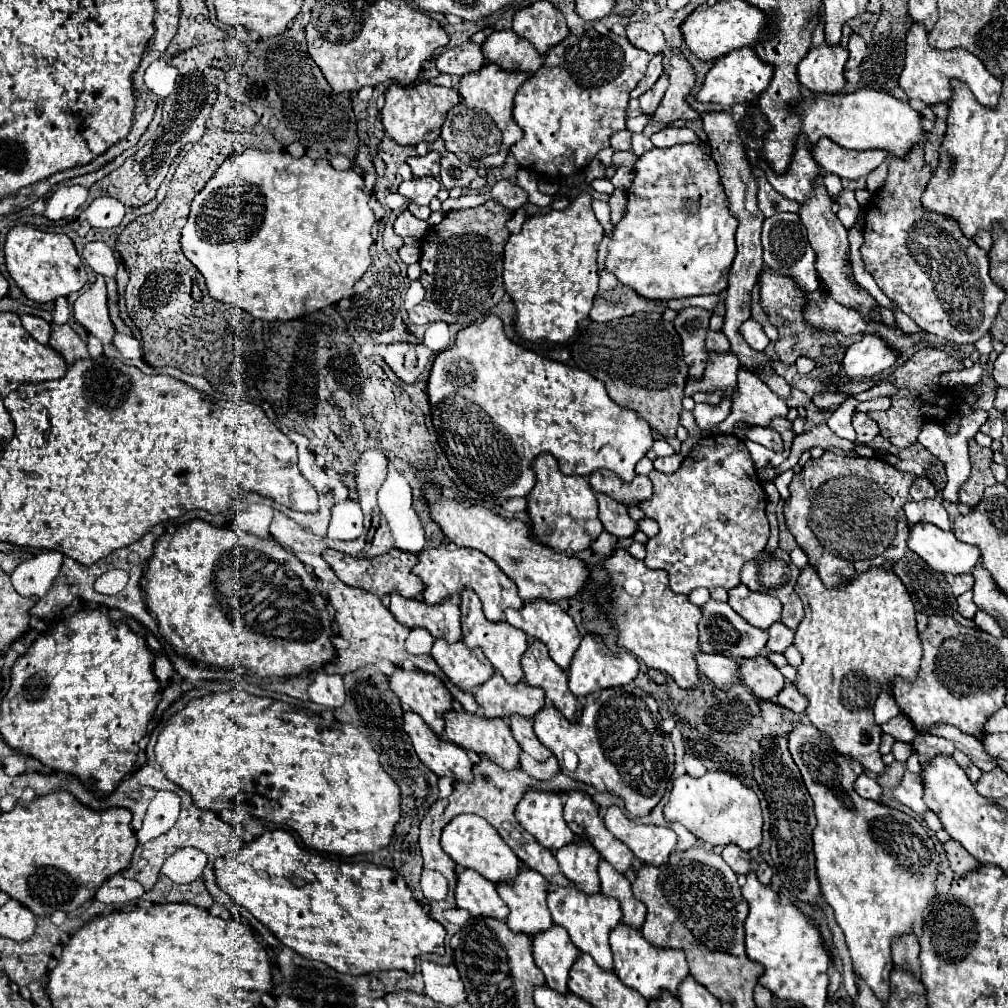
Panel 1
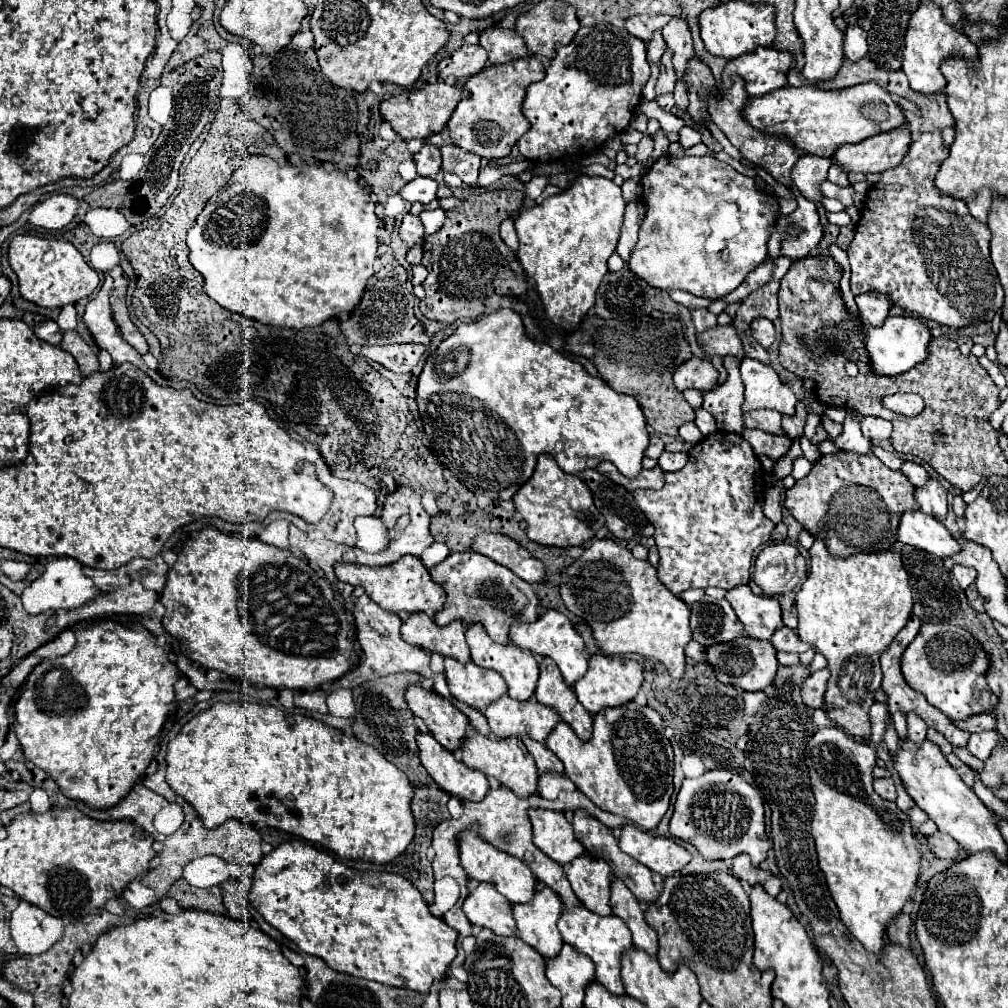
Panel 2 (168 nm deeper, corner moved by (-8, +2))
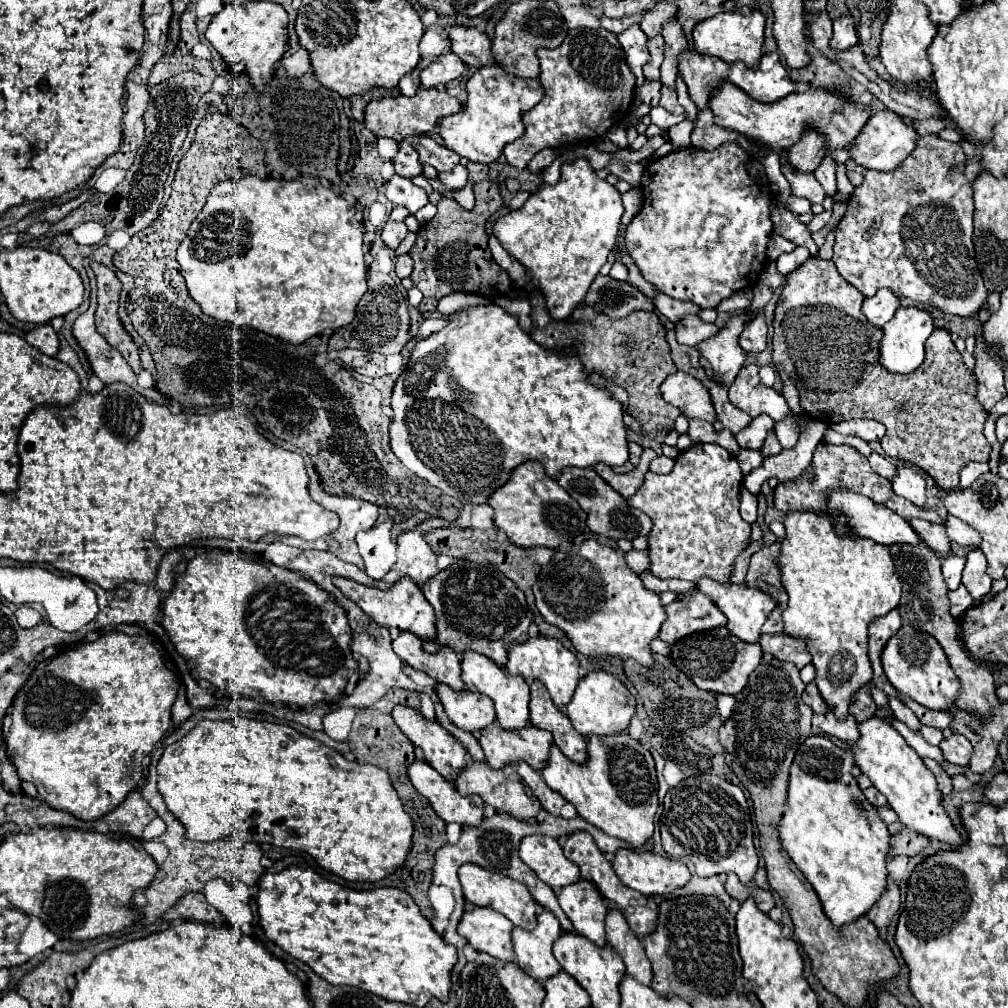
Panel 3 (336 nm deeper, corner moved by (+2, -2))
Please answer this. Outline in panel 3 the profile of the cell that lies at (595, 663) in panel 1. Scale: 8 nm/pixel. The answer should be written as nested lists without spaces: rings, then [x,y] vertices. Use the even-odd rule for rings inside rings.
[[[596,670],[580,680],[576,688],[576,696],[572,696],[566,708],[566,716],[570,718],[572,728],[576,728],[576,732],[582,734],[584,740],[588,740],[590,736],[610,736],[610,734],[624,732],[636,712],[634,706],[636,706],[634,696],[616,676]]]

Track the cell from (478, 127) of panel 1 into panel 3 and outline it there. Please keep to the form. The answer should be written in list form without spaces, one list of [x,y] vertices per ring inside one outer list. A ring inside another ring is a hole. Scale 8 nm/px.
[[[498,64],[478,68],[468,80],[466,90],[466,108],[440,122],[440,136],[444,144],[456,154],[468,158],[470,162],[482,164],[494,162],[502,154],[506,144],[524,134],[522,114],[532,110],[544,98],[544,88],[538,80],[518,80],[516,76],[504,74]]]

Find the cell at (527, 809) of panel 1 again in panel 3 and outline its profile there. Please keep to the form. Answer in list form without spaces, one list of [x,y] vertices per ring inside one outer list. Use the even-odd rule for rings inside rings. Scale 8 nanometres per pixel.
[[[526,836],[520,846],[520,858],[552,890],[560,890],[580,880],[578,868],[566,860],[558,840],[548,836]]]

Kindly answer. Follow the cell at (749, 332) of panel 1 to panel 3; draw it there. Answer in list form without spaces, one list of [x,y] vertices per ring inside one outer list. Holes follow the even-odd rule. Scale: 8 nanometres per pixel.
[[[758,314],[754,320],[750,320],[742,334],[740,334],[740,346],[744,352],[762,352],[766,348],[766,320],[764,314]]]

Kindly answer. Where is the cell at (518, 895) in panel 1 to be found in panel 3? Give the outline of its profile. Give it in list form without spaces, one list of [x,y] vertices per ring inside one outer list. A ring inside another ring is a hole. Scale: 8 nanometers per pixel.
[[[550,912],[538,914],[538,924],[532,932],[524,932],[524,928],[512,930],[516,964],[534,980],[544,982],[556,976],[562,968],[552,954],[552,944],[560,938],[562,928],[556,916]]]

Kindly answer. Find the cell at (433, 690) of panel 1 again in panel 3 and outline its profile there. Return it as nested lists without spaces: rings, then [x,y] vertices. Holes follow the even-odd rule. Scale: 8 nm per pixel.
[[[396,706],[392,712],[394,722],[398,724],[398,728],[408,736],[408,740],[422,748],[422,758],[436,770],[440,772],[442,778],[446,778],[448,782],[454,782],[456,776],[464,770],[466,766],[466,752],[464,748],[460,748],[460,742],[454,736],[448,736],[448,732],[444,732],[444,728],[440,728],[438,722],[428,722],[420,712],[416,712],[414,708],[408,706]]]

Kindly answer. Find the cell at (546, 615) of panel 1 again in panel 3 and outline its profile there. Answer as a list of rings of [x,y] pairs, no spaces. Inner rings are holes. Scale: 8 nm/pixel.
[[[546,636],[528,638],[526,642],[512,646],[512,650],[508,652],[508,664],[504,666],[504,670],[508,672],[508,676],[522,676],[528,684],[534,680],[540,680],[548,688],[548,694],[558,710],[564,710],[566,704],[572,700],[572,694],[580,680],[578,658],[568,648],[564,648],[558,640],[546,638]]]

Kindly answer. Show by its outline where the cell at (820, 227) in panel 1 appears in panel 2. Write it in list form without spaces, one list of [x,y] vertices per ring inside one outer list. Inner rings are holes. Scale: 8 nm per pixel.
[[[804,154],[798,160],[798,166],[794,166],[794,172],[792,172],[794,186],[800,190],[802,196],[806,196],[810,202],[814,202],[816,208],[824,206],[822,204],[824,194],[822,194],[820,186],[826,182],[826,174],[828,174],[830,166],[832,166],[830,158],[820,158],[814,154]]]

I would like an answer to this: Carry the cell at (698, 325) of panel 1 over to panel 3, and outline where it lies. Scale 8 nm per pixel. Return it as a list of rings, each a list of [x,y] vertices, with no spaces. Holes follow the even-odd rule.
[[[676,372],[662,384],[662,396],[668,404],[676,406],[688,420],[690,418],[700,418],[704,422],[714,422],[716,412],[712,408],[708,390],[700,384],[700,380]]]

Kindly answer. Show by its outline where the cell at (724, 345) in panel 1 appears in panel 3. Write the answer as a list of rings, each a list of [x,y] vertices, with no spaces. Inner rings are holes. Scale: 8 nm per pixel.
[[[656,290],[654,304],[656,304],[658,312],[664,314],[670,322],[676,322],[676,320],[680,320],[680,318],[686,316],[686,314],[698,314],[698,312],[700,312],[700,308],[696,308],[696,304],[674,300],[674,298],[666,296],[666,294],[662,294],[660,290]]]

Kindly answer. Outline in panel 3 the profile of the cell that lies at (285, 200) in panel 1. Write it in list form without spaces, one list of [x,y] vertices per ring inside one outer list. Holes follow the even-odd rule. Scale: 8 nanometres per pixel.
[[[244,176],[236,182],[220,182],[214,192],[208,196],[202,212],[192,222],[186,238],[182,240],[178,248],[178,262],[182,268],[182,276],[186,280],[188,292],[192,300],[202,308],[204,314],[232,322],[236,326],[250,326],[254,330],[260,330],[268,336],[280,338],[290,344],[306,342],[312,336],[322,334],[324,330],[338,330],[342,326],[348,326],[356,316],[356,306],[360,298],[366,292],[366,268],[364,268],[364,252],[362,252],[362,224],[354,218],[356,212],[350,210],[348,202],[332,192],[330,188],[322,186],[316,178],[298,178],[298,180],[274,180],[274,178],[256,178],[256,176]]]

